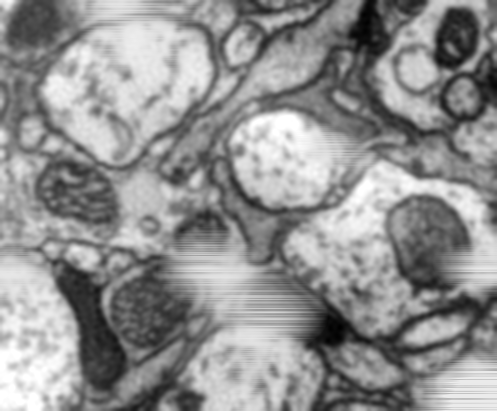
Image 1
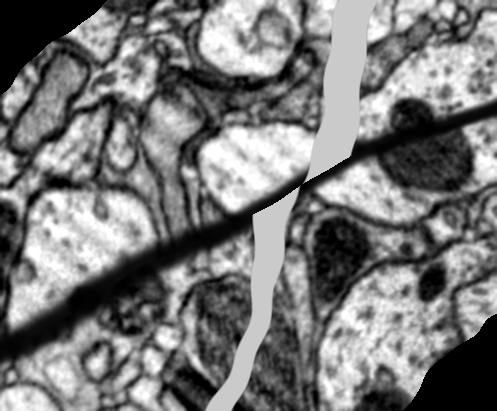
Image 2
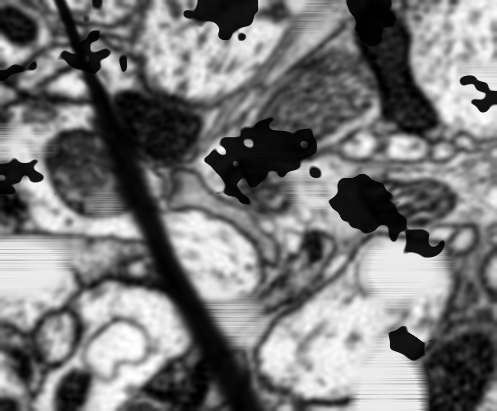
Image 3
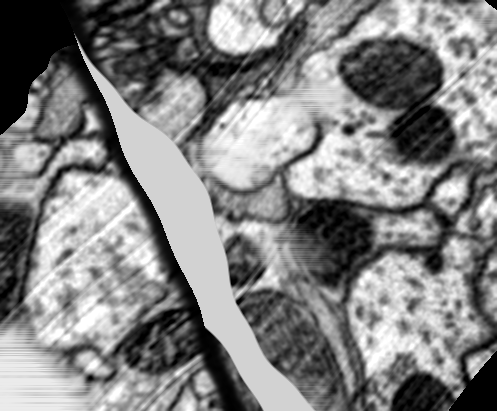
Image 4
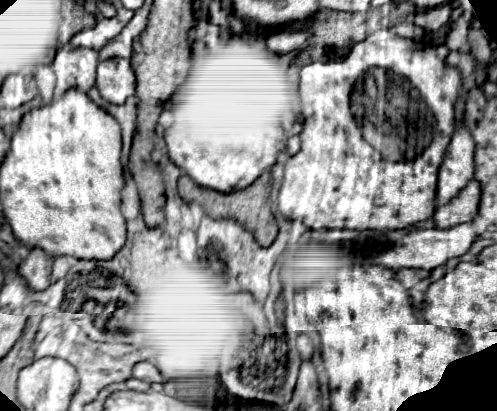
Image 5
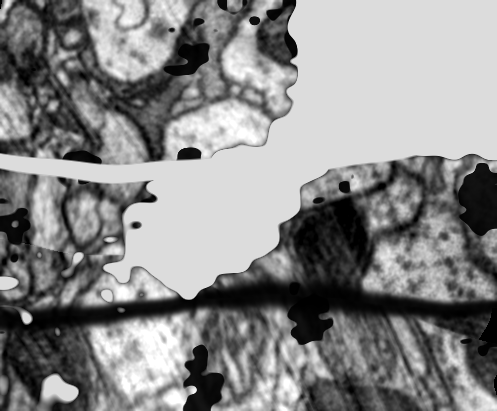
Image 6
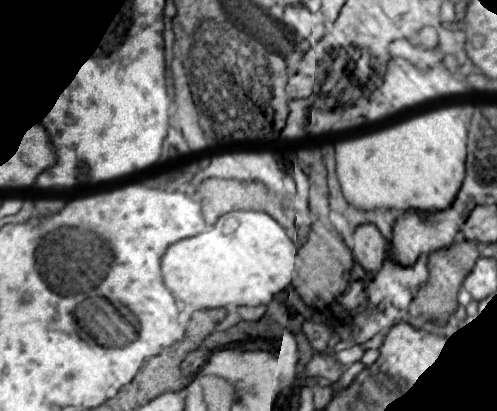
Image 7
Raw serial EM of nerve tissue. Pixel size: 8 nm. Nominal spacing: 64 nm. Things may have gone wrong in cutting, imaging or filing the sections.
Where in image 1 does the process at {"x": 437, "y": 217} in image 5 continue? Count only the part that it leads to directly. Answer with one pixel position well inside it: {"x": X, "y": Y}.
{"x": 431, "y": 361}

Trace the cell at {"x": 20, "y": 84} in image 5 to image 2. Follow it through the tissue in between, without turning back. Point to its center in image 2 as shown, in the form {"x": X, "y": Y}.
{"x": 2, "y": 168}

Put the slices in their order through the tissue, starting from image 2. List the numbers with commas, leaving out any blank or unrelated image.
2, 7, 4, 6, 3, 1, 5

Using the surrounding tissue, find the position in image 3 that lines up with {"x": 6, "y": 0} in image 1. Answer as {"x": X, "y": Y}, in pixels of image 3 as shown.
{"x": 488, "y": 399}

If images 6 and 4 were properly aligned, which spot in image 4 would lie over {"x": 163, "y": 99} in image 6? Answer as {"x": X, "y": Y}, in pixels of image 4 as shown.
{"x": 240, "y": 77}

